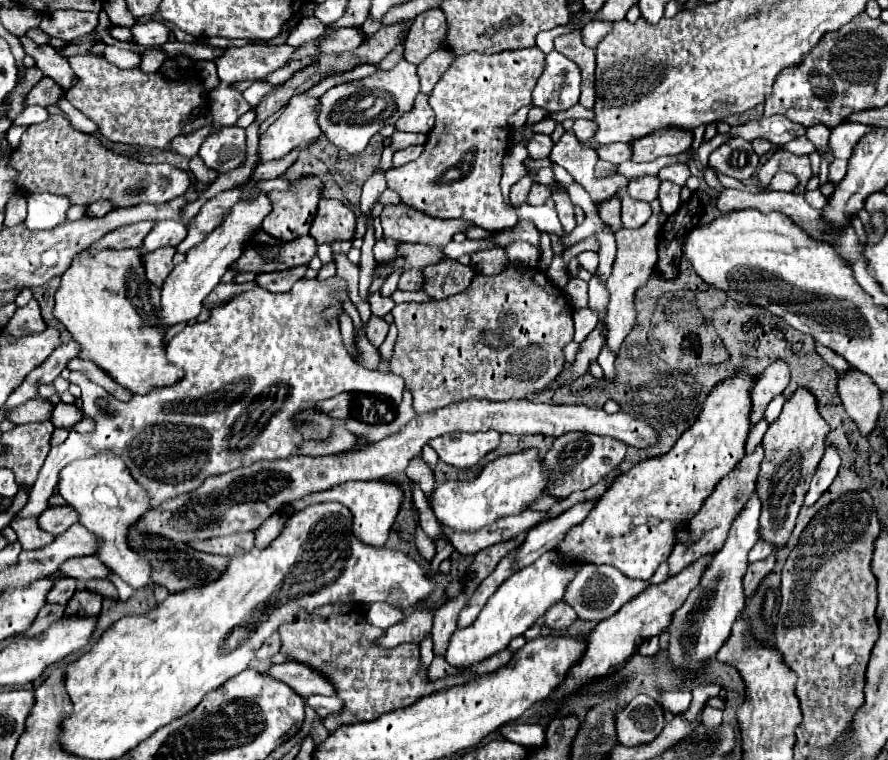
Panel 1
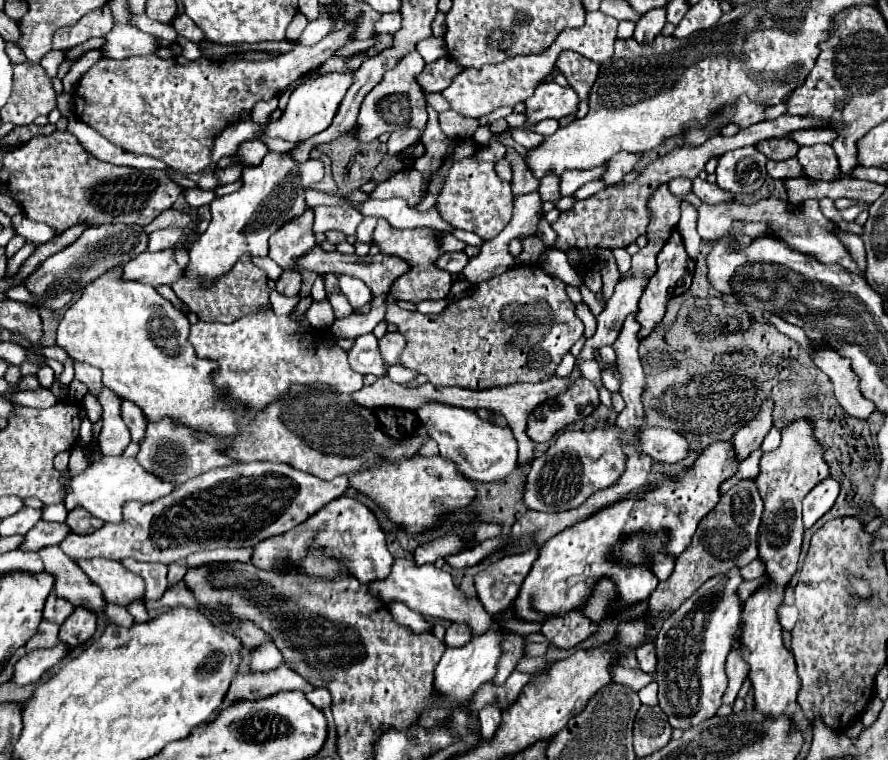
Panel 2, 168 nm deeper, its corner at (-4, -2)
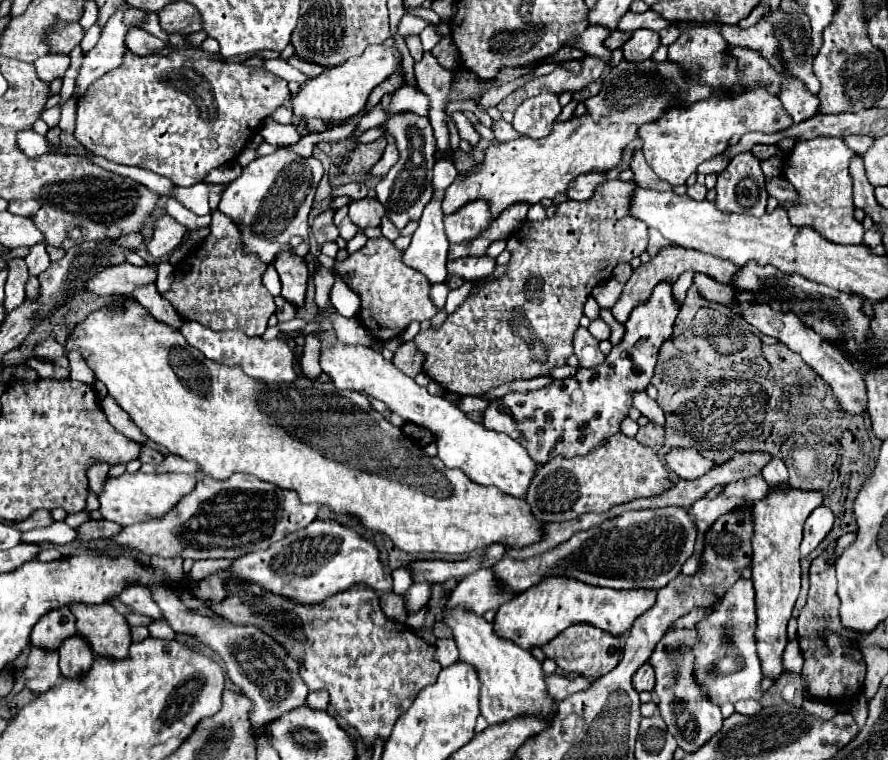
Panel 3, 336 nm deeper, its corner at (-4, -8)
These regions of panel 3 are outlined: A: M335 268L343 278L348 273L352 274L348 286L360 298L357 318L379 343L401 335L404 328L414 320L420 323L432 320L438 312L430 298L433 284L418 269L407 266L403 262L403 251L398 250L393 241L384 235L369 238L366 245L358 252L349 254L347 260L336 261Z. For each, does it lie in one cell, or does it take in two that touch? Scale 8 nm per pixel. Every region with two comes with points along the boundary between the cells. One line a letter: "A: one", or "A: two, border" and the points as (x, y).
A: one

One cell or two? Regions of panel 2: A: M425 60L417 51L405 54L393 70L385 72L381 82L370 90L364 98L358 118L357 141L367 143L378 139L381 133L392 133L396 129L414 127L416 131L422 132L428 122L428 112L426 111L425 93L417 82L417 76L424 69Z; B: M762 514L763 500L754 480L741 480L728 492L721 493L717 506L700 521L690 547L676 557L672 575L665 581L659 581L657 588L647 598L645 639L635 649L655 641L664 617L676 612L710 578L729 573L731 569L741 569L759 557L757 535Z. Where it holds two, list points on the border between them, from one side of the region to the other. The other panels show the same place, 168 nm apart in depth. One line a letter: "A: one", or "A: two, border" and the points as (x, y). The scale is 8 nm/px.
A: one
B: one

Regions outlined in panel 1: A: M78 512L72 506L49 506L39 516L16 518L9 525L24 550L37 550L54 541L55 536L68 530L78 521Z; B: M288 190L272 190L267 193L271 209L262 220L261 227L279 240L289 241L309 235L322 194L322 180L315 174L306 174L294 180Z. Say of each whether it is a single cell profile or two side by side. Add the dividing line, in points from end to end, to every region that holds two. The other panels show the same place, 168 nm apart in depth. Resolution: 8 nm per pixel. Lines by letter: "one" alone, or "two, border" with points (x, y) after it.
A: two, border (39, 516), (39, 525), (54, 536)
B: one

